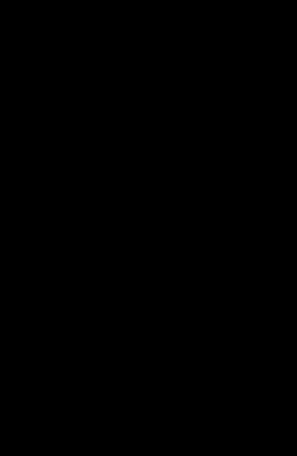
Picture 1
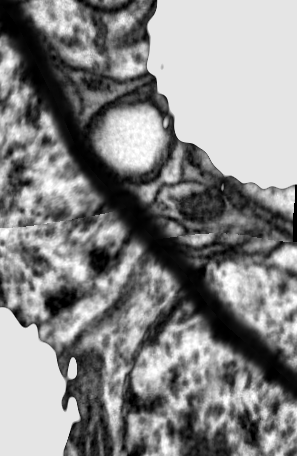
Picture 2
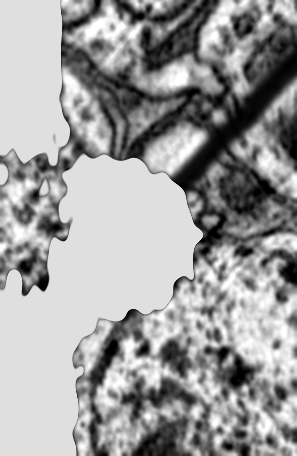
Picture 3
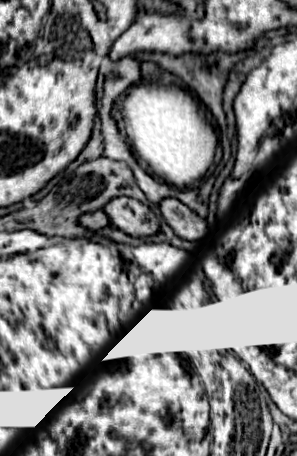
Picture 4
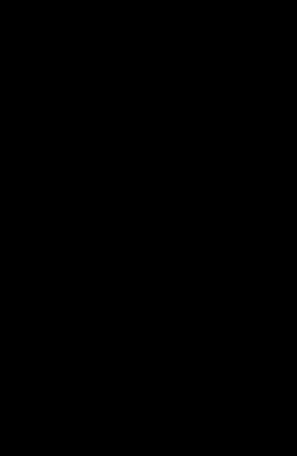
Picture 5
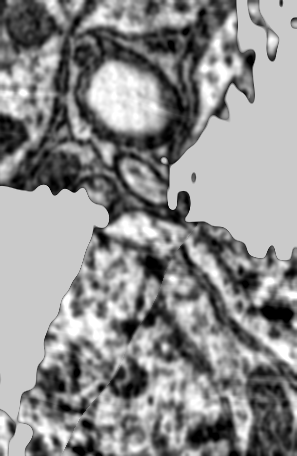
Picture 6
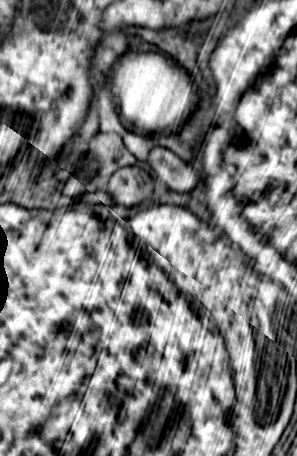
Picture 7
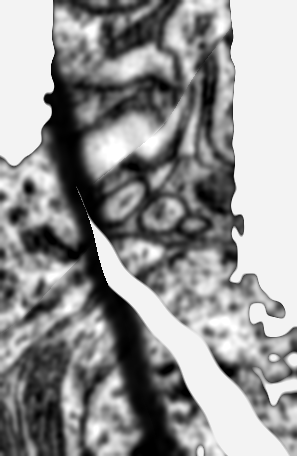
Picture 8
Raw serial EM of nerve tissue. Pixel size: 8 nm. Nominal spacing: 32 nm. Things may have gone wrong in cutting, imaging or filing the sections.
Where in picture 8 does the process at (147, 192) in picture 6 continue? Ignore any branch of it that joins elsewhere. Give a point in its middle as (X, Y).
(117, 207)

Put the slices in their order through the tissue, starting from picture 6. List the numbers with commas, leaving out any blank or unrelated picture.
6, 2, 4, 7, 8, 3

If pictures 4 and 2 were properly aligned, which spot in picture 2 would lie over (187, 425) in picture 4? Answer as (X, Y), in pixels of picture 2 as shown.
(155, 393)

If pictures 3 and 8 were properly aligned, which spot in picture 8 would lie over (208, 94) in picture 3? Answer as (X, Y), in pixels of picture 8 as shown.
(158, 83)

